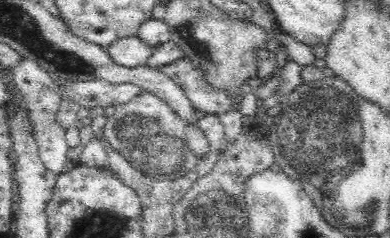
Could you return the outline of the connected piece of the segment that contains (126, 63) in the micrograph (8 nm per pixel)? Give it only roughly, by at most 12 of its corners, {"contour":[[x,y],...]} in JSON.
{"contour":[[136,36],[104,50],[118,66],[146,65],[152,48]]}

